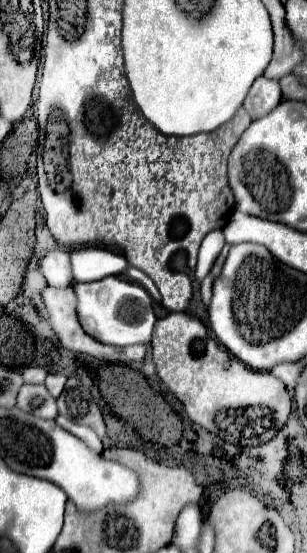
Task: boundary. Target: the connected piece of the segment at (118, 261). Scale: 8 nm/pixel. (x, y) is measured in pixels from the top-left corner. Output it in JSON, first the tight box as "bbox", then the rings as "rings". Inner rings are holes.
{"bbox":[70,247,128,283],"rings":[[[100,247],[76,249],[70,253],[70,259],[72,259],[72,273],[80,283],[100,281],[110,275],[122,275],[124,269],[128,267],[128,261],[122,255]]]}

